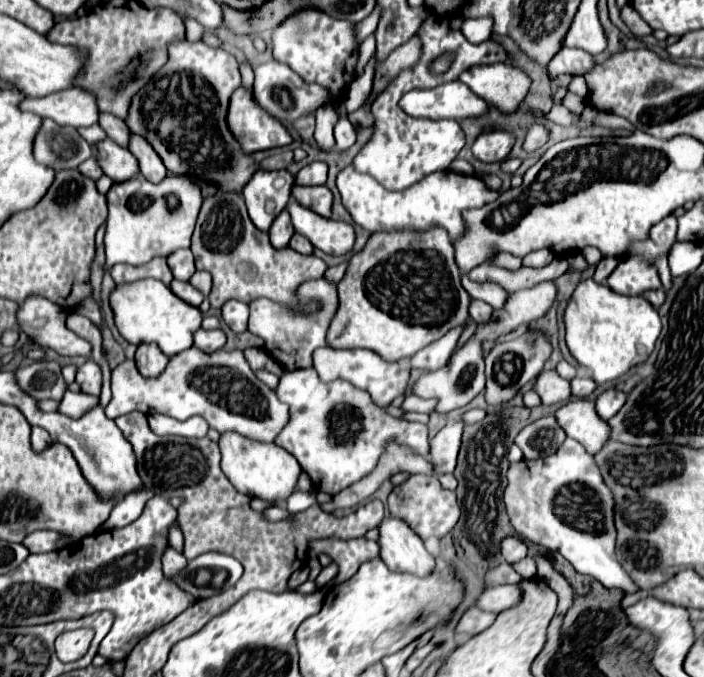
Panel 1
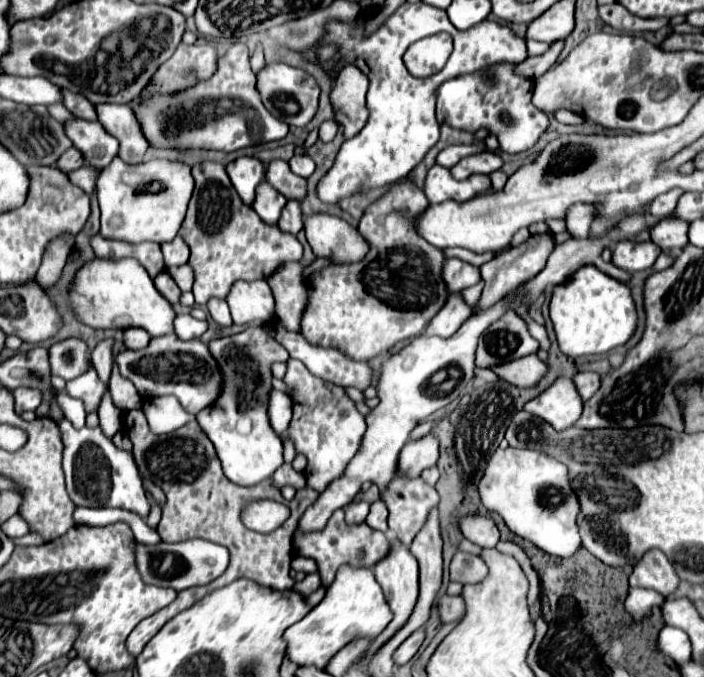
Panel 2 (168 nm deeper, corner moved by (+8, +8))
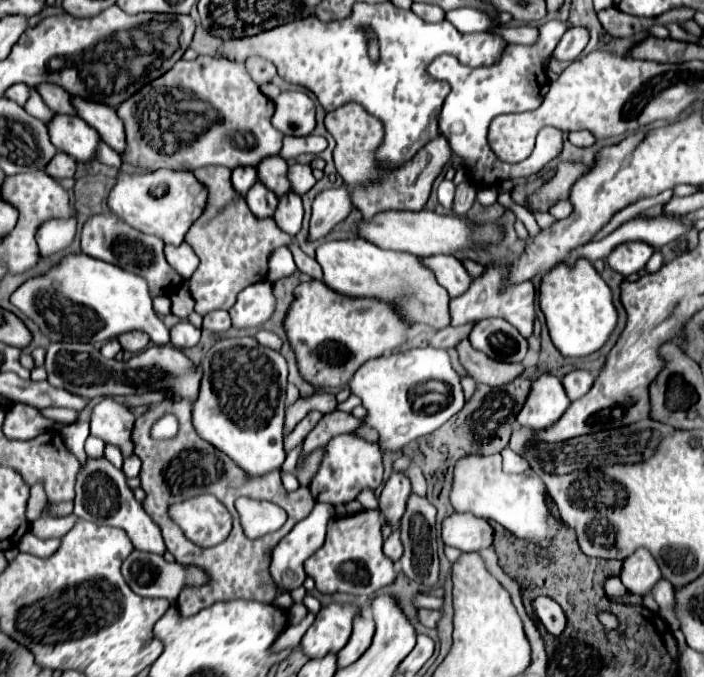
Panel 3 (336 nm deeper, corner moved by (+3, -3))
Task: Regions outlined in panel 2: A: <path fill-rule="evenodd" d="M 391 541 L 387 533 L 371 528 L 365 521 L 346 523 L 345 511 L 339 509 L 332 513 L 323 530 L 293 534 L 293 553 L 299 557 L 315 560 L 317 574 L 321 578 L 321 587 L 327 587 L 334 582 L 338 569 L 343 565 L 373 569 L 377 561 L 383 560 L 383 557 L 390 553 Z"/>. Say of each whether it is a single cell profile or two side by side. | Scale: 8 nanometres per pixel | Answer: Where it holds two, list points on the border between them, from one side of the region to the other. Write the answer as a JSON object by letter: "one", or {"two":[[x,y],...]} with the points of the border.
{"A":"one"}

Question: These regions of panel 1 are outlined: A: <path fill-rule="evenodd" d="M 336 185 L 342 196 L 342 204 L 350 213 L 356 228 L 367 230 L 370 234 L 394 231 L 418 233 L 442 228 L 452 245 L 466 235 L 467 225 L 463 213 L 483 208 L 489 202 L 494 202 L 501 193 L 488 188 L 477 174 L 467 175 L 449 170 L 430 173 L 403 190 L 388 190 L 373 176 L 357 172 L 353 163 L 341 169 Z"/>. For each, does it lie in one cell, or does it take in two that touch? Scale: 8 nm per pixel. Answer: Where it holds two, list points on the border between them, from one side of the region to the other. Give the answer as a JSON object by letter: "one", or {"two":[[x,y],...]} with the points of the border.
{"A":"one"}

